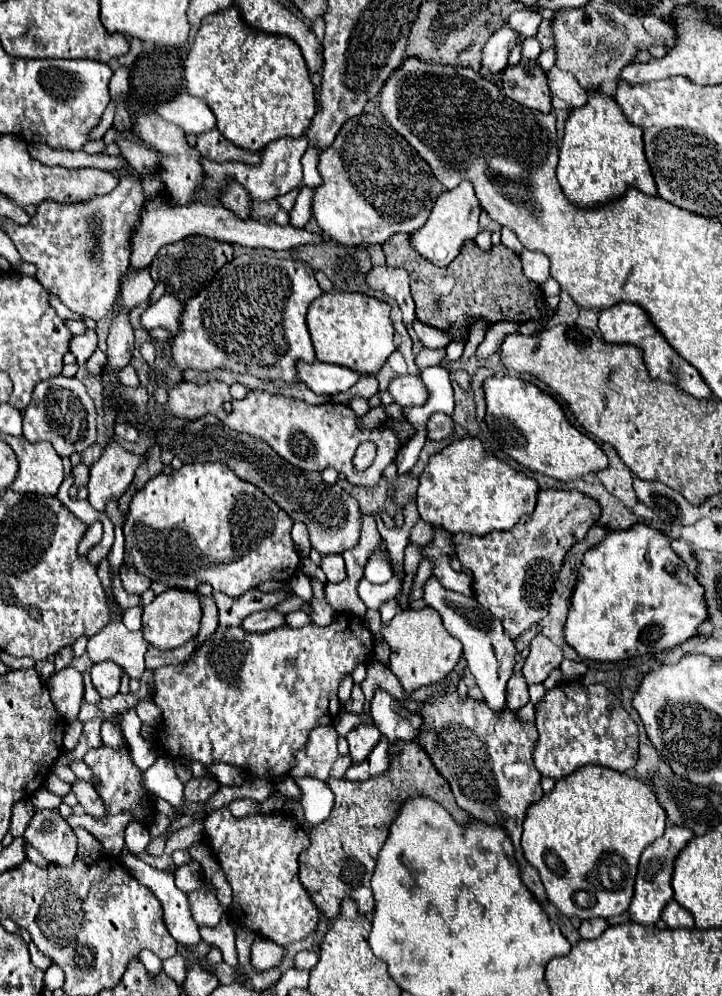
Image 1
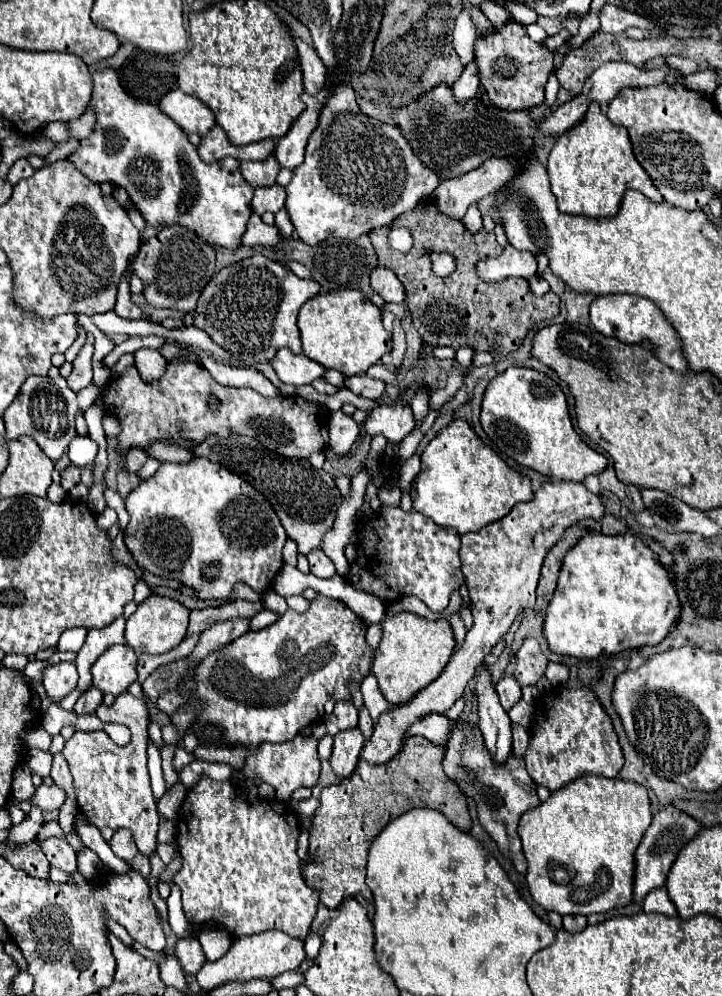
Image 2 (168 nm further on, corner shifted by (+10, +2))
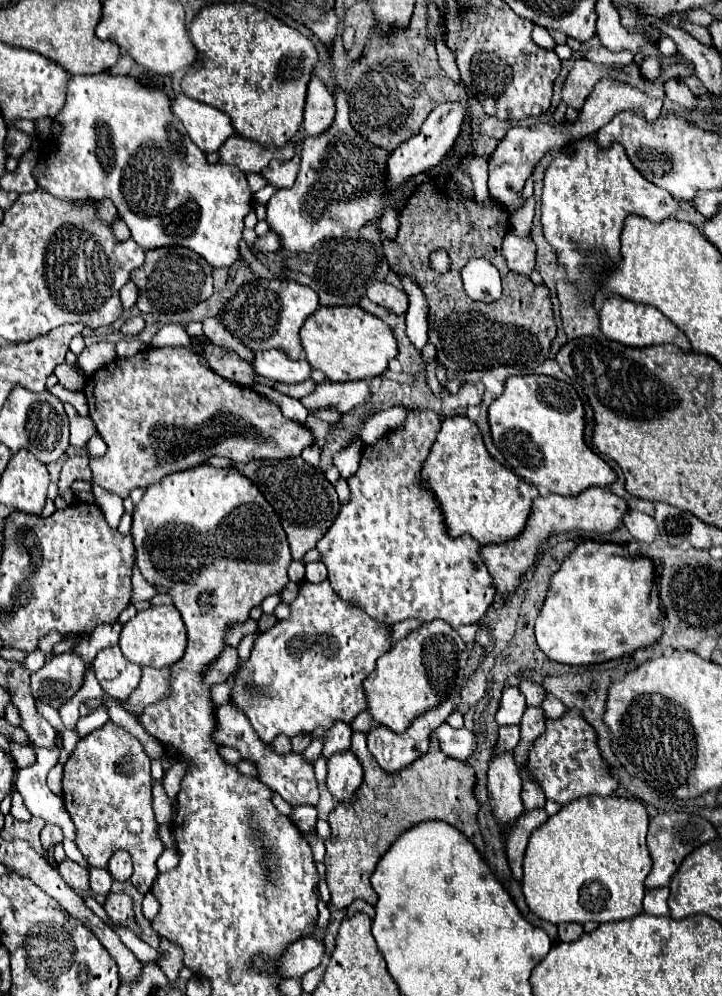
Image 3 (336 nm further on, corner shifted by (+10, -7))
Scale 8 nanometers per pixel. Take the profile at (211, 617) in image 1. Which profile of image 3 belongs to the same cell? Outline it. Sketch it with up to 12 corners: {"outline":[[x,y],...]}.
{"outline":[[105,723],[65,763],[63,803],[89,865],[133,859],[147,893],[165,851],[151,761]]}

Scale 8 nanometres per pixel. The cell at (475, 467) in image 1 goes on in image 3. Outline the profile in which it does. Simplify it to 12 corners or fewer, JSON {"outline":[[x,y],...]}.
{"outline":[[447,417],[423,475],[449,535],[521,535],[539,495]]}

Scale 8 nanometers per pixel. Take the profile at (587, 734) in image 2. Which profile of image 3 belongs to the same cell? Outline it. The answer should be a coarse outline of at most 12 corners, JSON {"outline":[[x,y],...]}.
{"outline":[[577,709],[547,729],[527,765],[545,797],[609,797],[593,727]]}

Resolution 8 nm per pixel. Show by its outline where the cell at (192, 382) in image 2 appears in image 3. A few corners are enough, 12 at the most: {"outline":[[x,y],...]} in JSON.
{"outline":[[149,347],[87,379],[121,499],[213,455],[313,445],[195,351]]}

